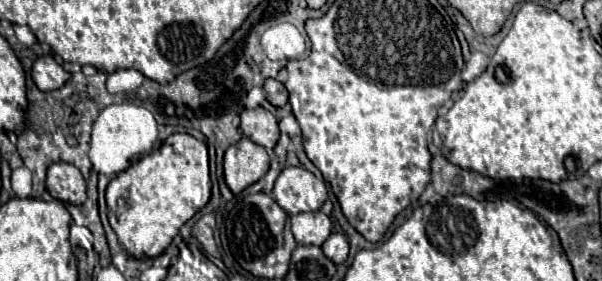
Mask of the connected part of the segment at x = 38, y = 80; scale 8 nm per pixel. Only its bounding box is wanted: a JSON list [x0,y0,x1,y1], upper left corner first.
[31,55,71,91]

